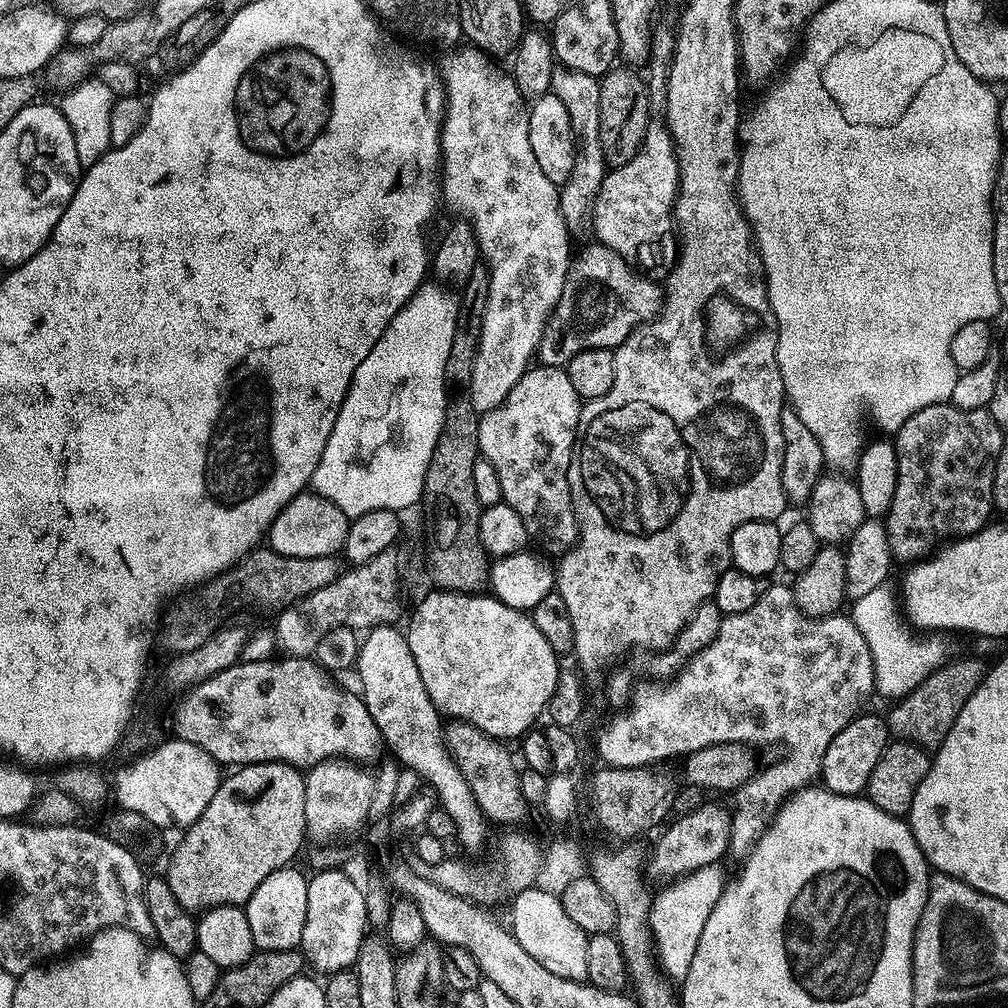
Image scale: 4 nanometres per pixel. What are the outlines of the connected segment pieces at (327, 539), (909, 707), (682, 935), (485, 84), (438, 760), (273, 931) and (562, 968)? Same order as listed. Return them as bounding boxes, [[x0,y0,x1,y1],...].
[[266,490,350,558],[886,660,986,750],[648,863,726,982],[442,47,570,414],[355,624,489,848],[243,866,309,952],[512,886,589,981]]

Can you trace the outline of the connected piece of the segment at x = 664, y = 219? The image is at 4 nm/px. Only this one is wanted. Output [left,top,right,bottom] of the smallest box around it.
[594,118,680,270]

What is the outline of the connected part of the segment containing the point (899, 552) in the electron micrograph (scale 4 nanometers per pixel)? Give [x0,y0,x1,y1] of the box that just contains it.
[886,402,1005,562]

